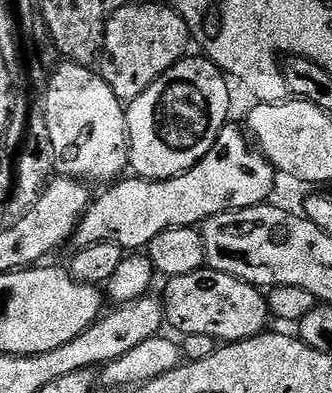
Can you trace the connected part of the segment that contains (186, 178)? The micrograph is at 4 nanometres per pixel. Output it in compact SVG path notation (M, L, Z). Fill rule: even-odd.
M229 122L221 130L209 154L205 154L197 166L179 176L168 180L120 178L114 181L100 200L99 197L92 199L75 230L74 247L88 248L97 242L115 240L125 250L143 250L153 242L153 238L157 238L157 234L170 228L194 228L222 212L236 212L268 203L272 199L277 170L262 151L253 147L244 129L240 128L235 122Z

